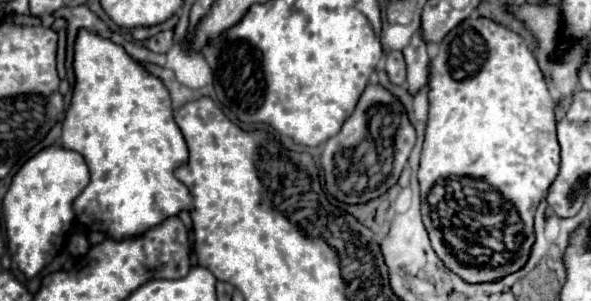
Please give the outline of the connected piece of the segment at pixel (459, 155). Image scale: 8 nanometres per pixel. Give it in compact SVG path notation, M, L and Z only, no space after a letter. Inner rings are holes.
M468 18L468 20L460 22L454 30L450 30L444 36L444 40L438 44L436 56L430 62L430 116L428 116L428 126L426 126L422 158L420 158L420 170L418 170L418 182L420 182L420 192L422 192L422 220L428 230L432 248L440 256L444 266L452 272L456 272L468 284L502 280L504 276L524 268L530 258L530 250L536 240L536 234L534 234L536 206L540 204L540 200L544 200L548 196L548 188L552 186L552 180L558 176L558 170L560 170L560 146L556 140L554 106L556 104L554 104L554 98L550 96L546 78L544 78L542 70L538 68L538 62L536 62L534 54L530 52L528 44L524 42L524 38L520 34L504 28L502 24L498 24L490 18Z

